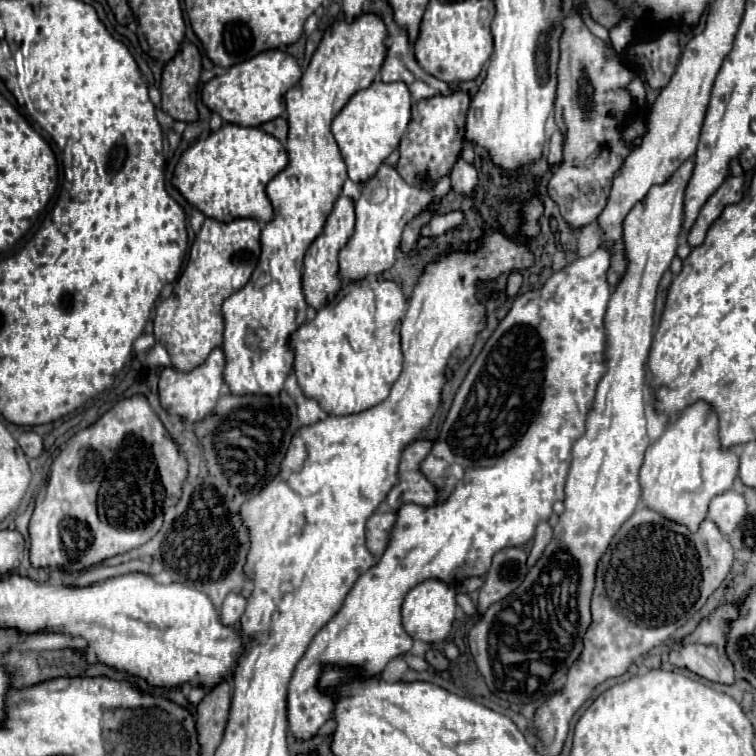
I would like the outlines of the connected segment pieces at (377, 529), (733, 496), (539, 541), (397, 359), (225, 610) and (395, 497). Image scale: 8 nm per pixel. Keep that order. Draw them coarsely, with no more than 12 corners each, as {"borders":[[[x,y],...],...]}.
{"borders":[[[396,512],[368,520],[366,546],[374,556],[388,548]],[[736,490],[718,494],[708,518],[722,534],[732,534],[746,514],[746,500]],[[548,522],[536,526],[534,544],[528,554],[528,568],[536,564],[552,538]],[[346,284],[290,338],[306,398],[380,404],[402,372],[402,290]],[[236,592],[228,594],[222,604],[222,622],[238,624],[246,598]],[[432,442],[404,448],[400,482],[390,490],[390,510],[414,502],[432,506],[438,492],[420,472]]]}

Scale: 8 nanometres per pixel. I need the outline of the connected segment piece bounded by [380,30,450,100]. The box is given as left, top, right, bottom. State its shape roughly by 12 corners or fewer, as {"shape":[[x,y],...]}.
{"shape":[[406,30],[392,36],[382,82],[404,82],[414,100],[450,94],[418,66]]}

